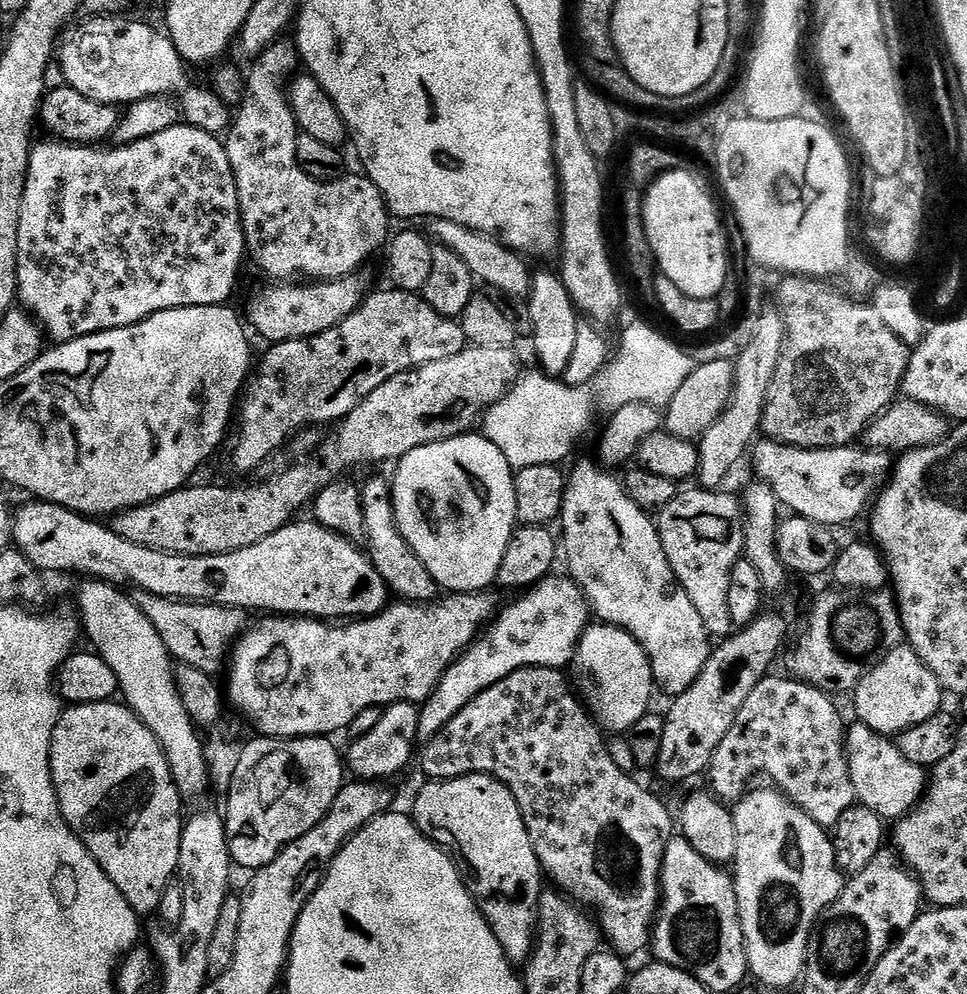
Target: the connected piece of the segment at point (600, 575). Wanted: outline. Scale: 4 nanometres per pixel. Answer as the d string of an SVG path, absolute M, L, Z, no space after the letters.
M592 460L578 461L566 476L558 536L562 541L563 563L564 560L568 563L567 575L583 590L591 615L597 621L626 630L640 643L650 662L655 687L675 698L694 683L698 674L702 674L702 666L706 666L710 651L708 631L698 610L694 610L694 602L690 602L690 594L682 590L674 570L670 570L657 521L631 500L623 483L608 473L611 471L603 470Z

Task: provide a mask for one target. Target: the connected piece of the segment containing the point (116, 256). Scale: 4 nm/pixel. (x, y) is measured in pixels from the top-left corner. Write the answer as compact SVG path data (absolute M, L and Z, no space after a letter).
M181 122L162 134L142 138L133 144L111 146L112 148L66 144L56 138L44 139L48 140L32 145L28 162L28 177L22 194L22 212L18 218L18 290L16 294L23 311L34 317L49 341L77 340L106 330L134 326L145 320L147 316L171 308L227 305L231 301L228 299L231 298L232 290L236 286L236 275L240 272L240 263L246 260L246 249L244 227L240 221L236 183L230 170L228 150L217 137Z

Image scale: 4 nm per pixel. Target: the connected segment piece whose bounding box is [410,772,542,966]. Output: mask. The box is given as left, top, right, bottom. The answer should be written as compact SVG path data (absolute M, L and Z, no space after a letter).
M480 772L453 780L434 780L425 785L410 809L412 819L425 838L434 841L443 852L451 856L460 869L460 875L464 877L468 893L475 898L480 912L486 918L494 938L498 938L502 950L513 965L523 965L532 955L532 945L536 942L536 924L540 920L542 869L538 854L534 854L522 810L518 810L518 802L514 802L514 794L510 794L505 784L498 782L493 776L483 776Z

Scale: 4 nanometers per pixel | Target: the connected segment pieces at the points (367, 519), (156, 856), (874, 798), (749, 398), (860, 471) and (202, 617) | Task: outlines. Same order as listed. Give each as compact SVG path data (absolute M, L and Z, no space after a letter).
M372 476L363 485L359 485L360 509L362 510L363 543L368 543L366 555L372 561L374 570L386 582L389 593L404 602L432 602L437 599L438 585L426 570L424 563L410 550L406 538L402 538L396 524L396 515L392 505L392 485L387 479Z
M123 703L73 704L61 711L60 720L52 732L48 769L52 772L56 807L68 829L84 843L106 878L118 888L135 912L155 913L162 894L178 872L186 816L180 813L181 794L152 731Z
M852 722L846 728L844 749L859 803L874 810L885 822L898 821L916 807L926 791L926 772L898 750L895 739L878 734L865 724Z
M765 311L754 338L748 343L734 361L736 373L732 383L732 396L724 408L723 414L706 429L698 441L699 456L695 475L700 478L699 487L704 490L716 490L732 472L732 467L740 459L749 455L758 433L766 406L766 394L770 390L770 382L774 378L774 370L778 364L778 354L781 353L784 341L784 320L779 311Z
M767 438L751 449L751 460L760 475L757 477L769 484L789 513L825 526L848 524L863 512L865 515L894 462L889 453L869 452L863 446L796 448L793 444L779 444Z
M137 591L136 605L150 618L150 626L158 632L173 661L194 666L209 674L223 669L226 657L249 627L249 613L242 608L224 608L220 604L193 604L186 600L164 600L149 592Z

